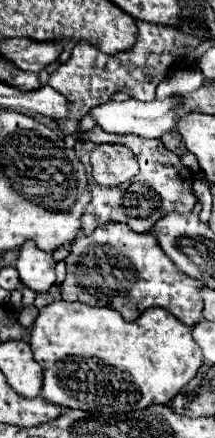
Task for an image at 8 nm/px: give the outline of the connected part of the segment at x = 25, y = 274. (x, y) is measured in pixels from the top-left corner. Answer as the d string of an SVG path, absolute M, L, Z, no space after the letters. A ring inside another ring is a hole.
M23 246L19 250L17 270L21 284L35 290L37 294L43 294L51 290L55 284L55 260L51 254L43 254L43 250L35 250L35 246Z

